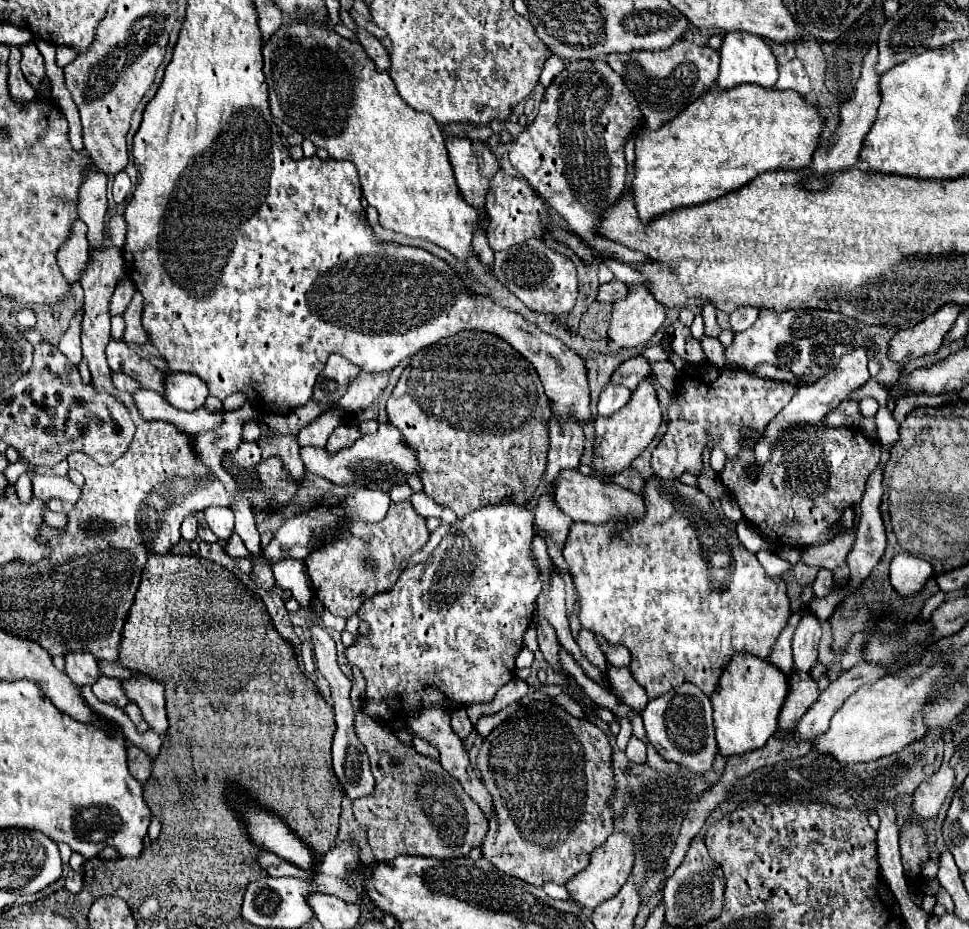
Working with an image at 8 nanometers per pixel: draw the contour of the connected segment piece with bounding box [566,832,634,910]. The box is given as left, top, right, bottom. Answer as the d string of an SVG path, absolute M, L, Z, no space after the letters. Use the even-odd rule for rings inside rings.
M612 832L606 840L606 846L600 846L594 850L590 866L586 870L582 870L580 874L576 874L574 880L570 880L566 884L566 888L576 902L582 902L588 910L594 910L598 904L602 904L604 900L618 894L620 886L626 882L626 878L632 870L632 860L634 860L632 836L628 836L628 832Z

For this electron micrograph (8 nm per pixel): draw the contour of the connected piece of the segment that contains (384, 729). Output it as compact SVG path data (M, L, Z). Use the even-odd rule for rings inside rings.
M358 712L358 714L356 714L356 736L360 738L360 742L362 742L362 744L366 746L366 750L368 750L370 768L372 768L372 774L374 774L376 784L374 784L374 792L372 792L370 796L366 796L366 798L356 798L356 800L352 802L352 808L354 808L356 820L358 820L362 826L366 826L366 838L368 838L368 844L370 844L370 848L372 848L372 852L374 852L374 858L376 858L378 862L390 862L390 860L394 860L394 858L400 856L400 854L408 854L408 856L428 856L428 858L456 858L456 856L468 856L468 852L470 852L472 848L478 848L478 846L482 844L484 834L486 834L486 830L488 830L488 820L486 820L484 812L482 812L482 810L478 808L478 804L462 790L462 786L440 766L440 762L430 760L430 758L418 754L412 746L402 744L402 742L394 736L394 732L392 732L388 726L382 726L382 724L374 722L374 720L372 720L370 716L366 716L364 712ZM394 756L400 758L400 764L390 762Z

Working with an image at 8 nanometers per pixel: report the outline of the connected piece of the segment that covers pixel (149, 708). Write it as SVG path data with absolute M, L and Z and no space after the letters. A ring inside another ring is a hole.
M136 674L124 680L124 690L128 698L142 708L148 726L156 734L164 734L168 728L166 708L164 708L164 684L152 680L146 674Z

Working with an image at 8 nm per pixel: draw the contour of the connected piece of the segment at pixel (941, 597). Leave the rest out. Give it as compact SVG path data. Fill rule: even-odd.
M938 591L935 595L931 596L924 604L920 613L920 618L930 618L931 614L936 610L945 600L946 593Z

